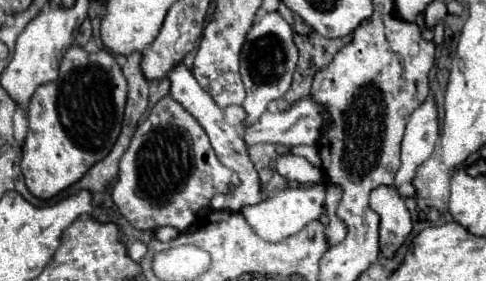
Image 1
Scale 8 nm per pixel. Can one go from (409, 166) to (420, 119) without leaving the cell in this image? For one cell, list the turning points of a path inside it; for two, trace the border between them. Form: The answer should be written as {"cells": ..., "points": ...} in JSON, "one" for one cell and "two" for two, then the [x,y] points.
{"cells":"one","points":[[416,143]]}

